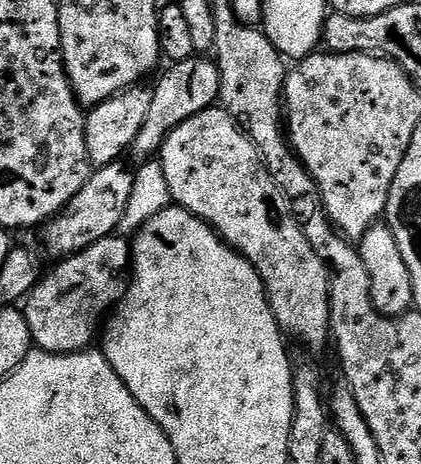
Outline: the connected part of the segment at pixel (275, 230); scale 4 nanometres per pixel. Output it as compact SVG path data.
M221 107L185 119L157 154L171 200L194 217L206 221L235 252L242 255L263 280L279 328L288 338L299 337L311 349L323 349L331 337L331 308L327 268L305 239L303 226L279 206L281 194L267 174L259 149Z

